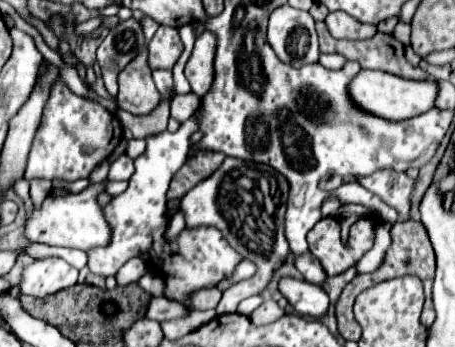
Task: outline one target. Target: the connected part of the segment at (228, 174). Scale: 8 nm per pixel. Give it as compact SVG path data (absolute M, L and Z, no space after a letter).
M225 157L223 165L205 181L195 185L191 193L181 199L181 211L185 215L187 227L197 229L203 225L217 227L227 243L243 257L255 263L257 271L253 277L243 279L223 291L217 305L217 315L237 311L241 299L259 295L269 285L273 273L285 263L289 255L289 245L285 237L285 211L287 211L289 183L287 179L263 163L253 163L245 159Z

